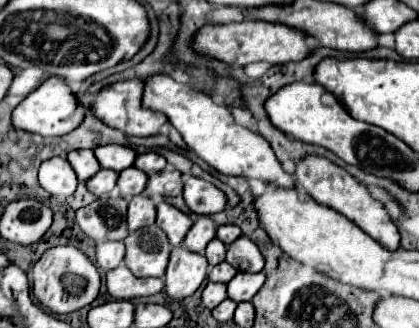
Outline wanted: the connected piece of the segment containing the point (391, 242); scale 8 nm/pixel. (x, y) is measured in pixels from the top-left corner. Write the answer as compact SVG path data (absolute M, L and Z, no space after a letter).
M309 155L309 157L299 161L299 167L297 167L295 175L297 175L297 185L301 185L317 203L327 205L327 207L339 211L341 215L345 215L349 221L353 221L357 227L361 227L367 235L371 235L377 243L387 247L387 251L401 249L399 227L395 225L387 207L381 201L377 201L369 193L369 189L365 185L361 185L357 179L353 179L345 169L341 169L339 165L331 163L325 157Z

